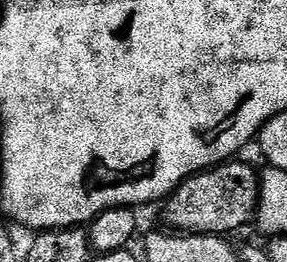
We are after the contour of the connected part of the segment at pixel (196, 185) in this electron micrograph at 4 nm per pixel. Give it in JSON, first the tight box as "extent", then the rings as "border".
{"extent":[164,158,261,236],"border":[[[234,158],[215,168],[207,168],[188,176],[172,196],[164,201],[165,220],[170,229],[190,236],[223,236],[237,232],[257,214],[257,200],[261,197],[261,181],[258,169]]]}

